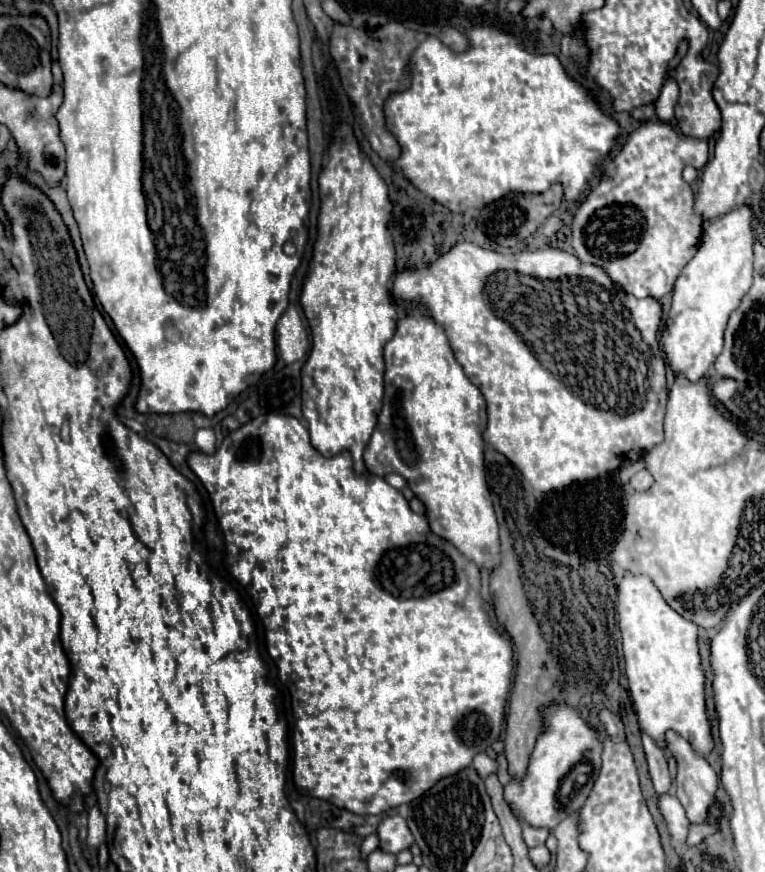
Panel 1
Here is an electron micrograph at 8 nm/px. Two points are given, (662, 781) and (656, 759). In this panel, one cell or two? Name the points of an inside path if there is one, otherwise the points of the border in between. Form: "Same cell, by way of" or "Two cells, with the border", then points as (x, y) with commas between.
Same cell, by way of (656, 771)

